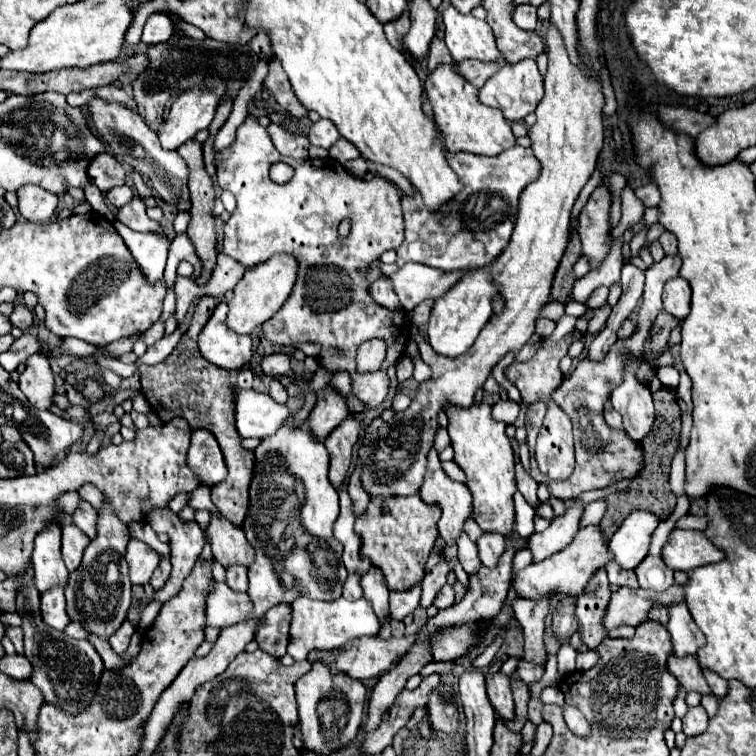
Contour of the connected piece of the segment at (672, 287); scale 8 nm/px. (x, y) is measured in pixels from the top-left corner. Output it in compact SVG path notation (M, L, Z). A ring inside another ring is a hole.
M674 277L664 285L662 303L666 313L684 321L690 313L690 285L682 277Z

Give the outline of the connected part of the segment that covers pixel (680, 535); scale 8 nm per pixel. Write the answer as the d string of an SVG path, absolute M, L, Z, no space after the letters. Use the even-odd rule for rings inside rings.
M674 529L662 549L662 559L674 571L692 571L722 561L724 551L720 551L702 531Z

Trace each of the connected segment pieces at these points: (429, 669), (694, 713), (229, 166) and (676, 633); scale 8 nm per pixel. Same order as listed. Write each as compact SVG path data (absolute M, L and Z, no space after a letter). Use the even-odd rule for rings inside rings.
M430 662L421 669L419 674L421 677L426 677L433 673L442 675L447 672L449 673L452 670L453 665L454 663L452 662Z
M692 707L692 709L688 709L682 723L684 723L684 729L682 729L684 735L694 737L694 735L704 733L704 729L708 727L708 715L702 707Z
M248 115L246 121L238 127L236 141L216 153L216 177L222 189L228 189L236 197L236 211L224 225L224 253L240 261L244 267L254 267L260 261L266 261L268 257L276 253L288 253L298 259L298 281L290 293L290 299L262 325L264 337L272 345L292 345L296 341L308 341L320 345L320 353L316 355L316 361L336 373L346 371L352 379L352 393L368 407L378 407L384 397L388 395L388 375L386 369L390 365L396 365L396 361L404 355L406 343L410 339L410 327L412 321L408 313L404 311L392 311L382 305L378 305L366 283L366 273L372 261L376 261L384 251L398 249L404 241L404 219L402 219L402 207L400 207L400 191L396 185L392 185L384 177L374 177L370 181L352 177L338 161L326 157L326 159L306 159L296 161L292 157L284 157L276 151L274 143L270 141L268 131L258 125L254 115ZM284 161L294 169L294 177L278 185L268 177L268 171L274 163ZM350 217L352 219L352 231L346 239L340 239L338 235L338 223ZM380 337L388 345L386 359L382 363L382 369L376 373L358 375L356 371L356 349L360 343Z
M680 603L680 605L672 605L668 609L670 609L670 621L666 627L672 635L676 655L678 657L696 655L696 651L700 647L704 647L704 635L692 621L688 607L684 603Z

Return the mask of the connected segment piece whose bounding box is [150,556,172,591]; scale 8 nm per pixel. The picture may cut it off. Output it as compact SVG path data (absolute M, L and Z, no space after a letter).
M160 556L160 563L150 579L150 585L152 585L156 591L158 591L160 587L164 587L170 576L171 570L172 565L170 559Z

